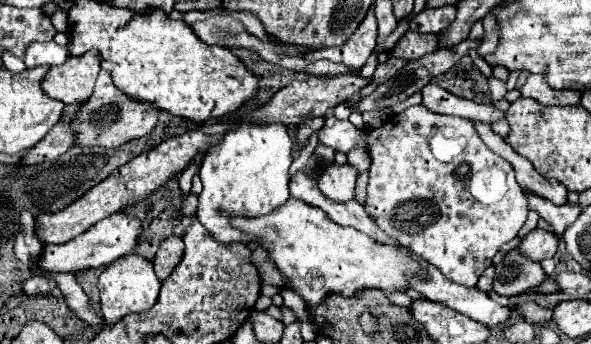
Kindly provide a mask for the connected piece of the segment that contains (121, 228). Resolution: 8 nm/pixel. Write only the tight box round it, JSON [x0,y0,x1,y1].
[39,212,143,272]

